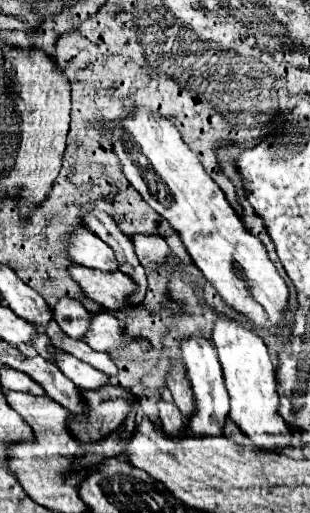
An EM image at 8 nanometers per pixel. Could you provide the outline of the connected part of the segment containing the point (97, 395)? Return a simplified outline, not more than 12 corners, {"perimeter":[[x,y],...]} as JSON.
{"perimeter":[[104,386],[82,394],[90,406],[72,420],[82,444],[120,428],[138,402],[132,390]]}

